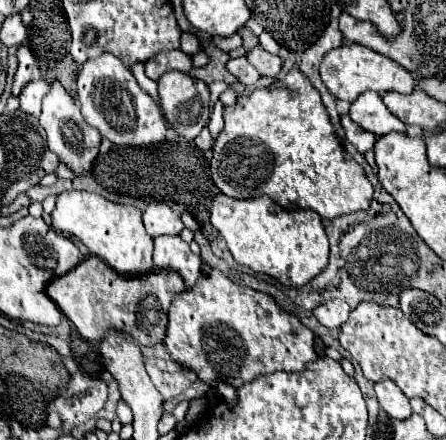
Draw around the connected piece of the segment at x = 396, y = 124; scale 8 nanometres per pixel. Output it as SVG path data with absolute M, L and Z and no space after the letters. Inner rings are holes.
M374 91L362 93L350 105L350 117L354 119L356 125L374 133L376 137L382 137L392 131L406 133L406 123L402 123L398 117L394 117L390 113L390 109L386 109L386 105L382 103L382 97Z

